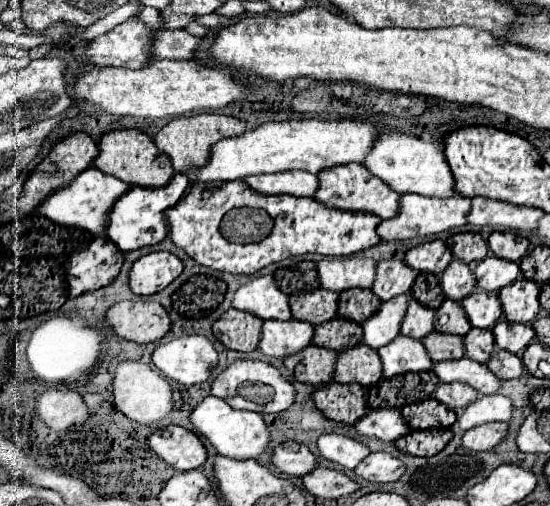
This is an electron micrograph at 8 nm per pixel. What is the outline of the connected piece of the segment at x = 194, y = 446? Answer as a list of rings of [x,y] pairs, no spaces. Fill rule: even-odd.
[[[166,426],[156,430],[150,438],[150,448],[176,470],[194,470],[206,462],[206,448],[202,440],[186,428]]]

